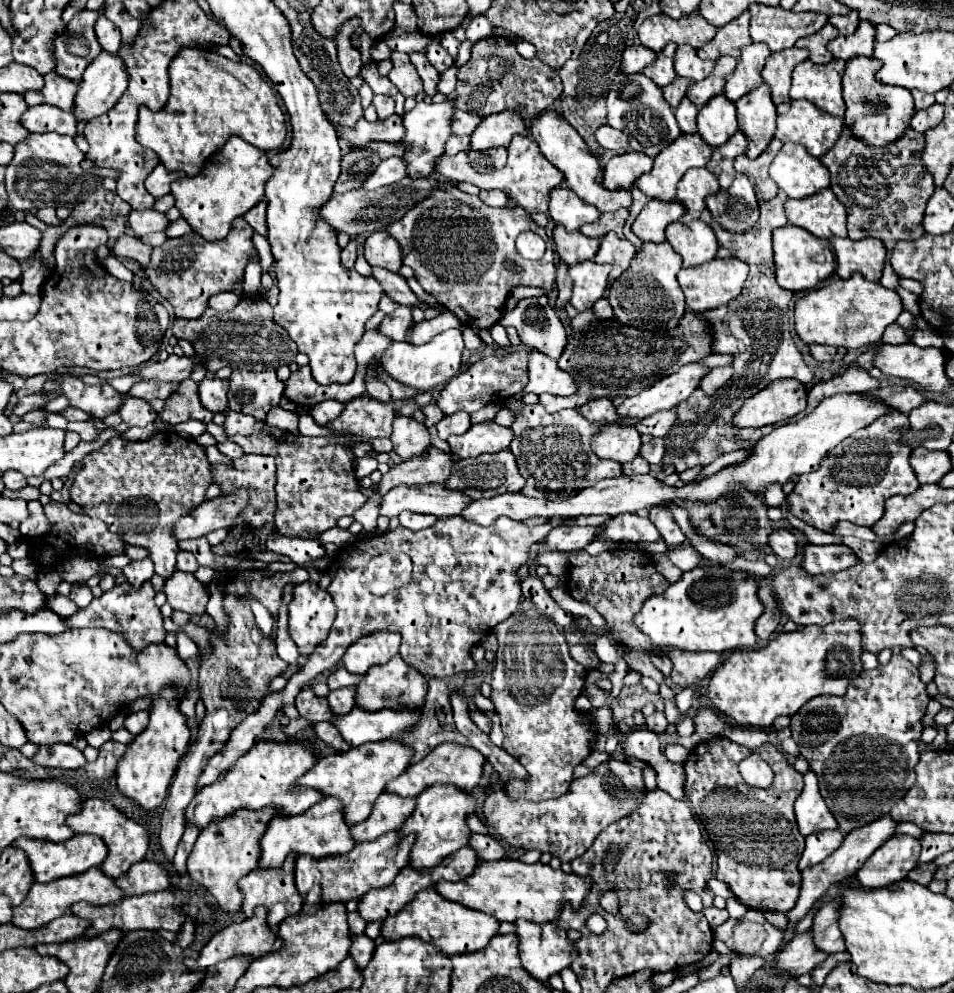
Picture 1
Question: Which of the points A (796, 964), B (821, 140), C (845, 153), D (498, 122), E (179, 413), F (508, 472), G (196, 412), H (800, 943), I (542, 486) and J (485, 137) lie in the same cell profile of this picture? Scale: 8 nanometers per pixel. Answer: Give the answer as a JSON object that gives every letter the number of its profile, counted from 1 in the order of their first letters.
{"A":1,"B":2,"C":3,"D":4,"E":5,"F":6,"G":5,"H":1,"I":7,"J":4}

